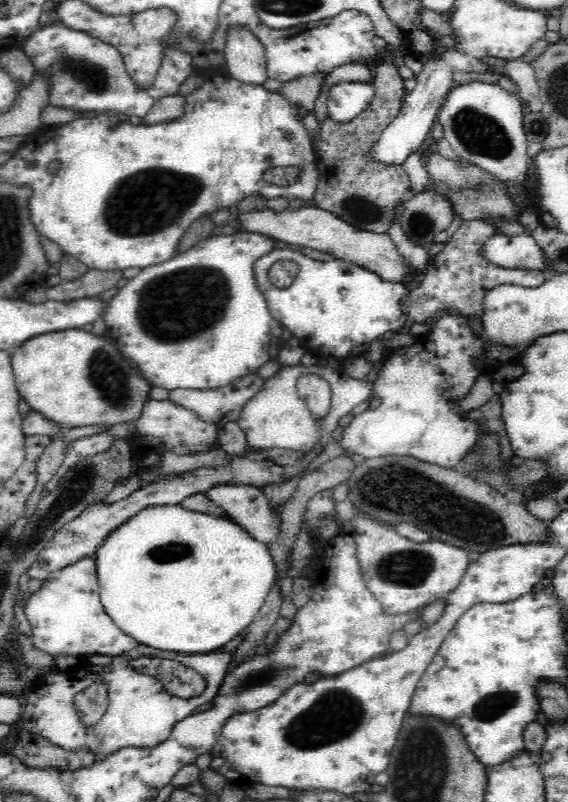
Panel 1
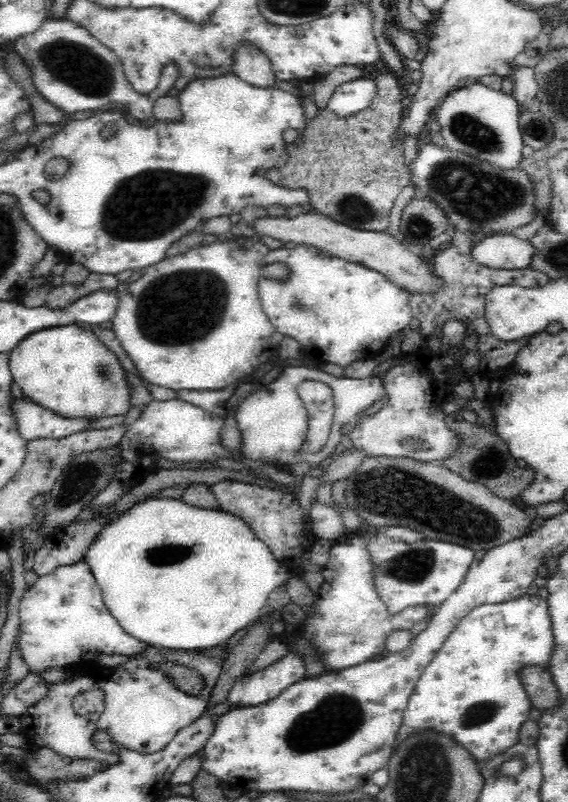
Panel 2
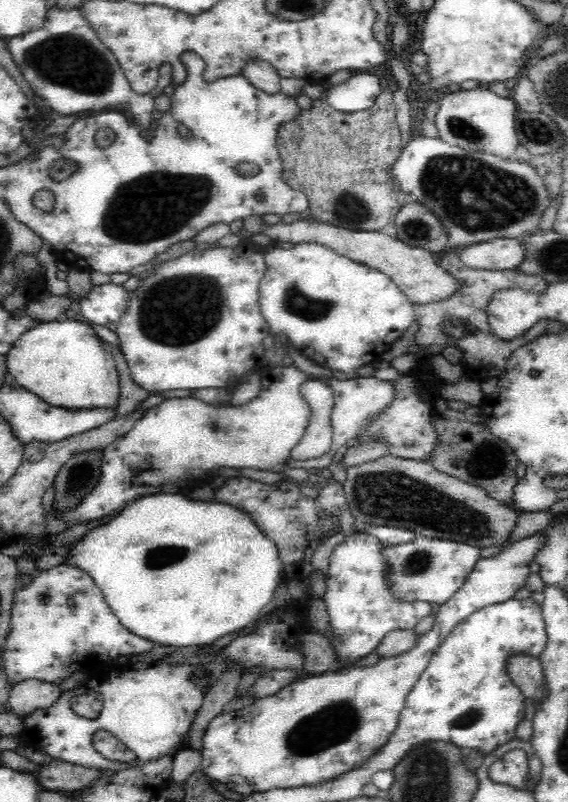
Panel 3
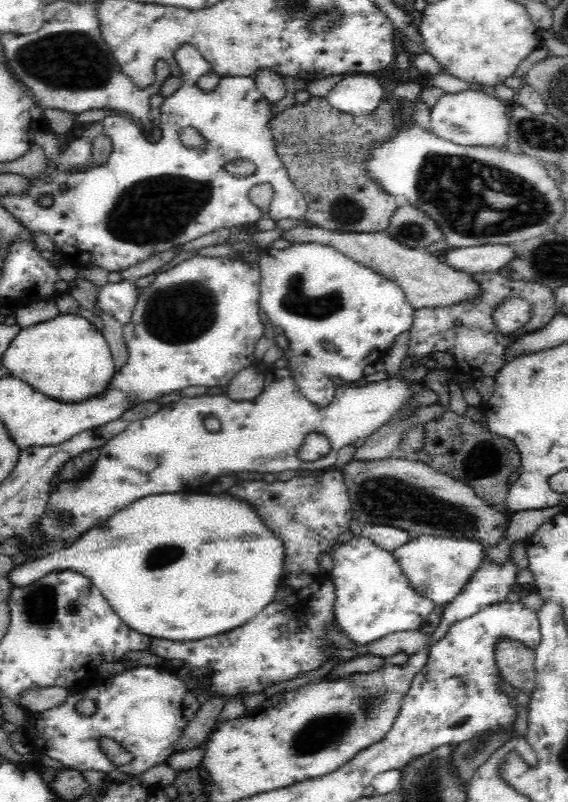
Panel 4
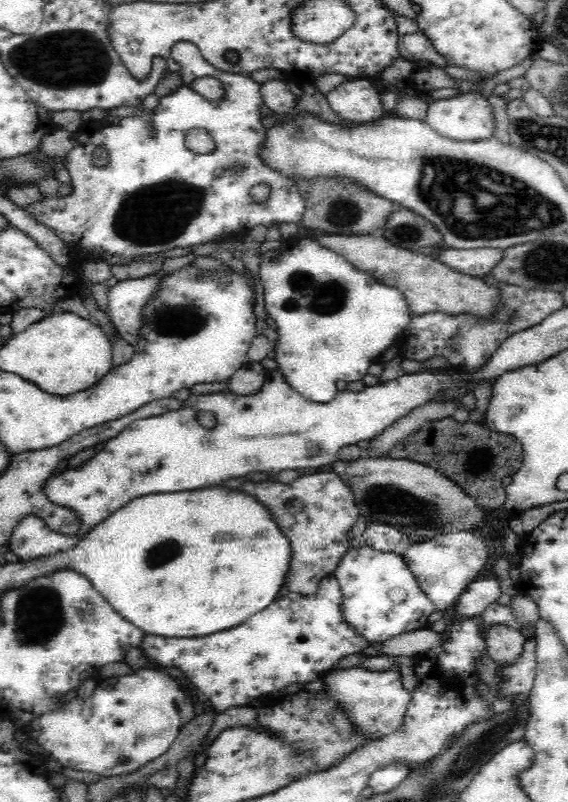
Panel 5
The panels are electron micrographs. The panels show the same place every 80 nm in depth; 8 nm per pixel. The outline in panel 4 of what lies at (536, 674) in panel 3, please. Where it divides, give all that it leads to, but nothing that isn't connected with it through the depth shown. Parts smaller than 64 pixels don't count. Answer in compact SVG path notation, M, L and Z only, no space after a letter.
M499 639L495 644L495 663L505 678L522 692L535 688L535 652L513 639Z

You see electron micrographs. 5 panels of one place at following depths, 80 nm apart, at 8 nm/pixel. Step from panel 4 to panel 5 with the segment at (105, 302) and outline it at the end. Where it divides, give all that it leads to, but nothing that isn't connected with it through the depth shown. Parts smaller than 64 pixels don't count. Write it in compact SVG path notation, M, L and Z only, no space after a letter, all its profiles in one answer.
M150 274L148 276L118 281L115 286L109 288L107 299L109 300L109 316L113 321L118 336L128 344L135 346L141 339L141 324L143 316L141 310L147 300L157 291L163 281L163 274Z

